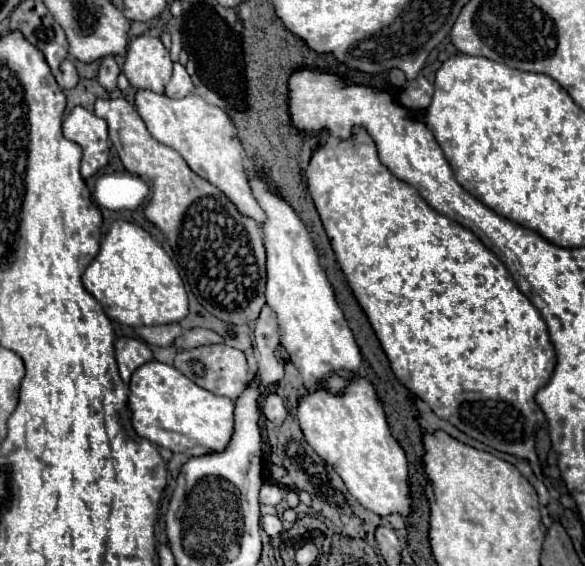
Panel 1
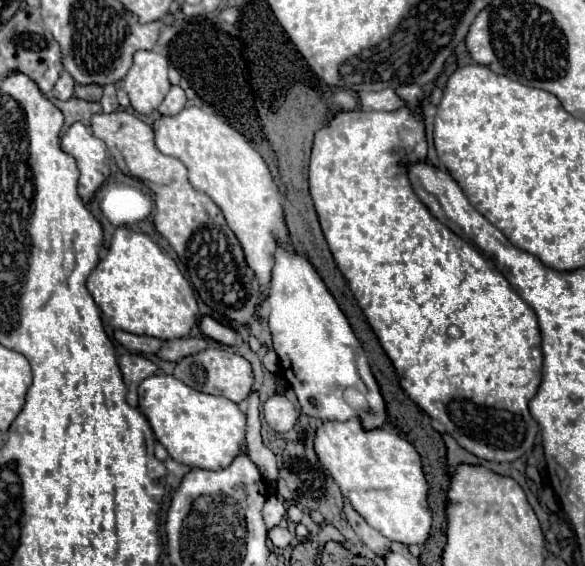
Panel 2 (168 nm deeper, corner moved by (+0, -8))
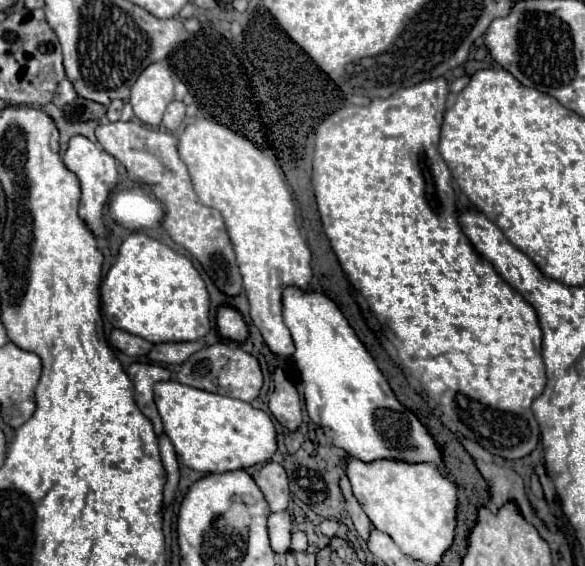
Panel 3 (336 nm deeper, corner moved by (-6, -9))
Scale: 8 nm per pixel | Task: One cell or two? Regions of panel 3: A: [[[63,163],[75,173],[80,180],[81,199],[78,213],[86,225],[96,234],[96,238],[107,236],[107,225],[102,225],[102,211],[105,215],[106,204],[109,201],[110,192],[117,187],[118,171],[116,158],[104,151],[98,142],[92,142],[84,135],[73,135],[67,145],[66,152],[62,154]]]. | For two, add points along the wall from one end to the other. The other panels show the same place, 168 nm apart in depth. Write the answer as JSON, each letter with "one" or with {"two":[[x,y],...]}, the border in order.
{"A":"one"}

